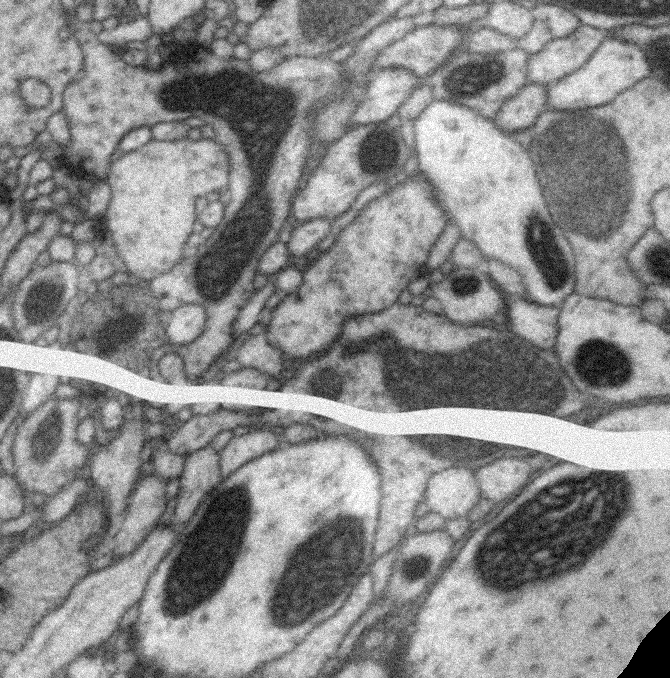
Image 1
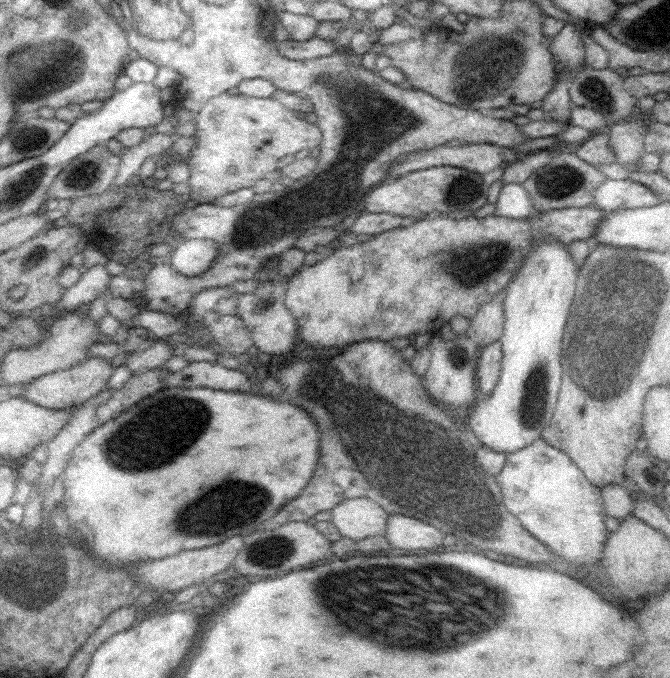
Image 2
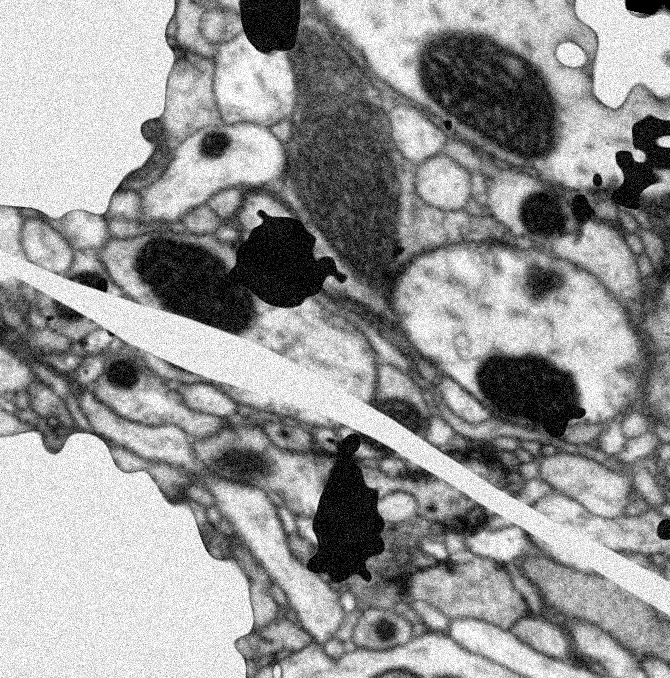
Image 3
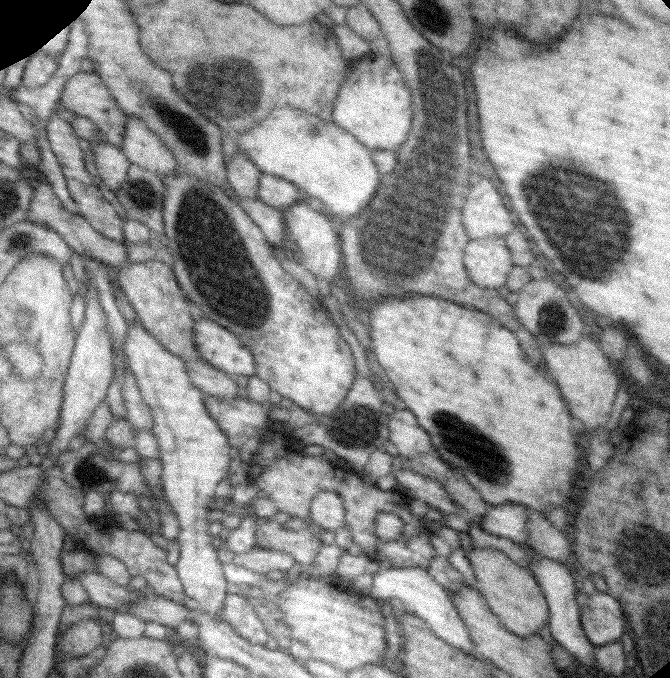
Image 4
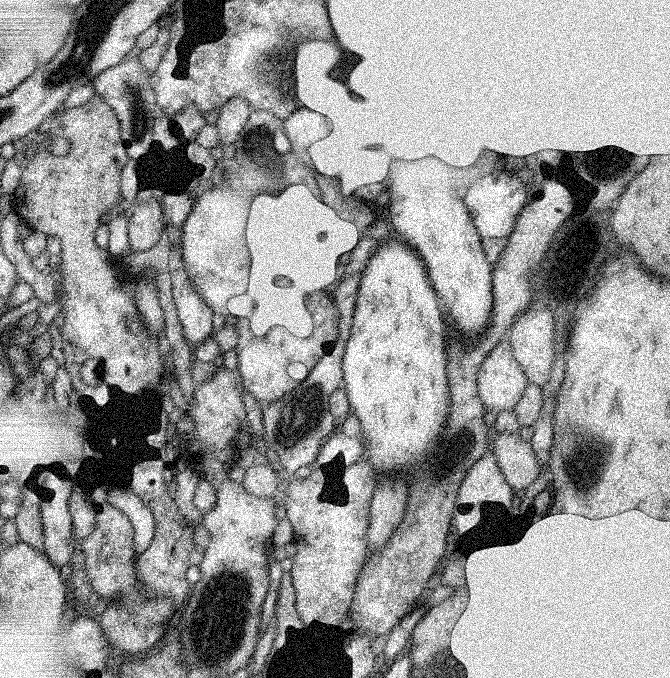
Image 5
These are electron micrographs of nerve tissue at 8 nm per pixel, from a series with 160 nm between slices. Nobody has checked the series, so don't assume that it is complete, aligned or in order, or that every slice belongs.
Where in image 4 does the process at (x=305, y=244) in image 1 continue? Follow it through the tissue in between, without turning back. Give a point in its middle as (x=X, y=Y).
(x=220, y=348)

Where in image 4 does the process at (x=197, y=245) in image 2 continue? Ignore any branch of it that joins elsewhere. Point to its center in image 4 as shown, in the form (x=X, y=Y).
(x=326, y=509)

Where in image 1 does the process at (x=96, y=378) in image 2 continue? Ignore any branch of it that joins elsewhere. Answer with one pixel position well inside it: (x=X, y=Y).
(x=147, y=501)

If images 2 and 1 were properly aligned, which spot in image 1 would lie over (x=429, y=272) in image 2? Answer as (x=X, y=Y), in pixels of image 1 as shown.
(x=383, y=240)

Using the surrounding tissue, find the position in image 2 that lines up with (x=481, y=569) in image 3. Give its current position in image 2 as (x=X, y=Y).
(x=47, y=275)

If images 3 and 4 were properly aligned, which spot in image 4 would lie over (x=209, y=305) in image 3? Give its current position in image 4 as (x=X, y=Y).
(x=230, y=280)

